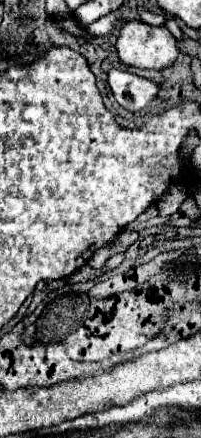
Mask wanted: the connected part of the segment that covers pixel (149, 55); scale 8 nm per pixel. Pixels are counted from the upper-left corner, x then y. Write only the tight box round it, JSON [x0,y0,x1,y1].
[116,21,176,69]

